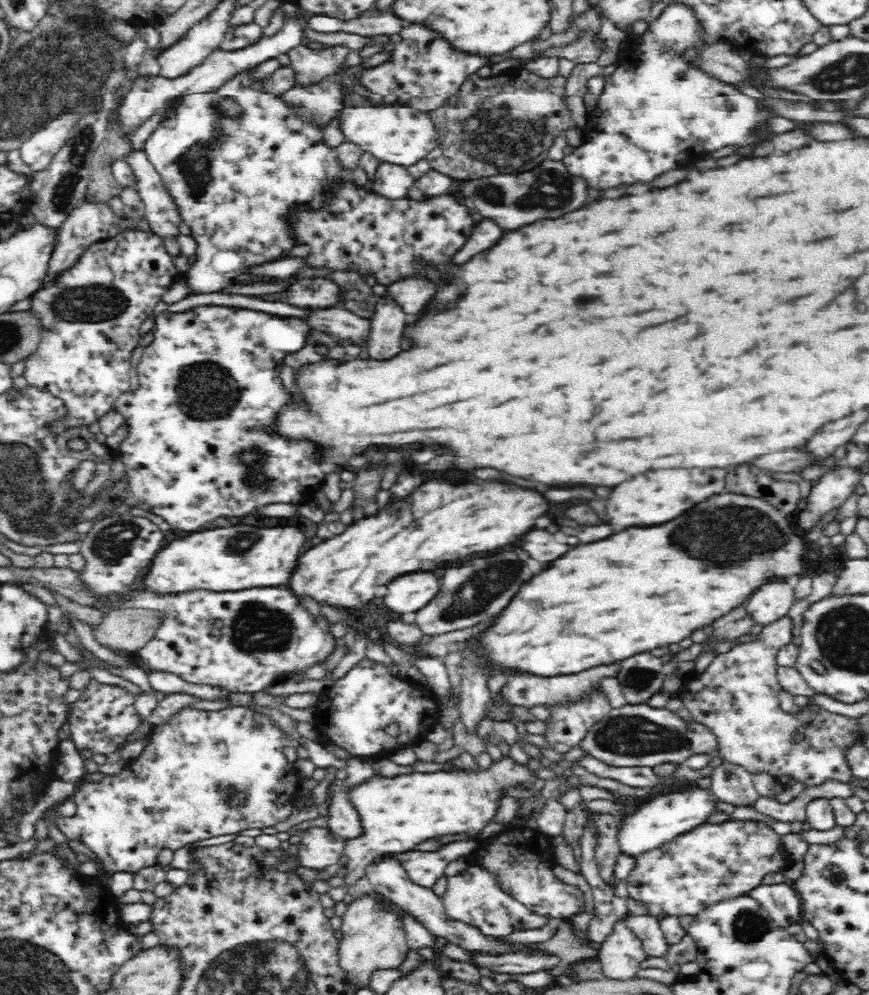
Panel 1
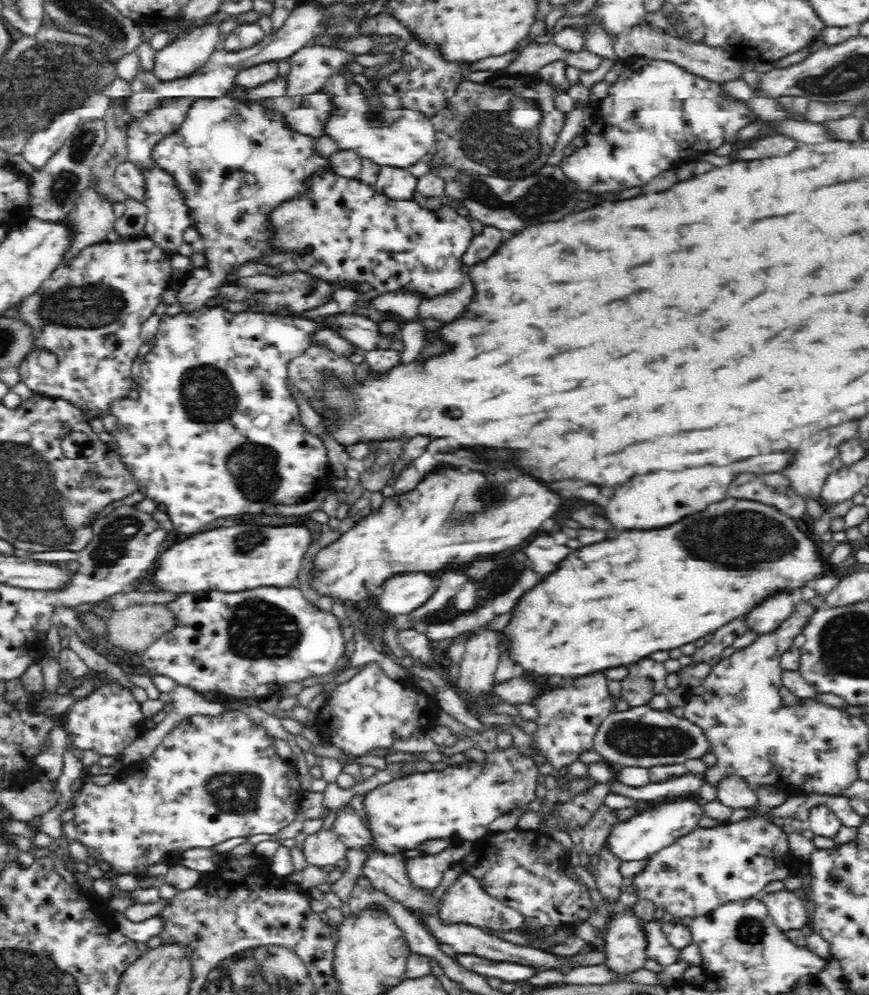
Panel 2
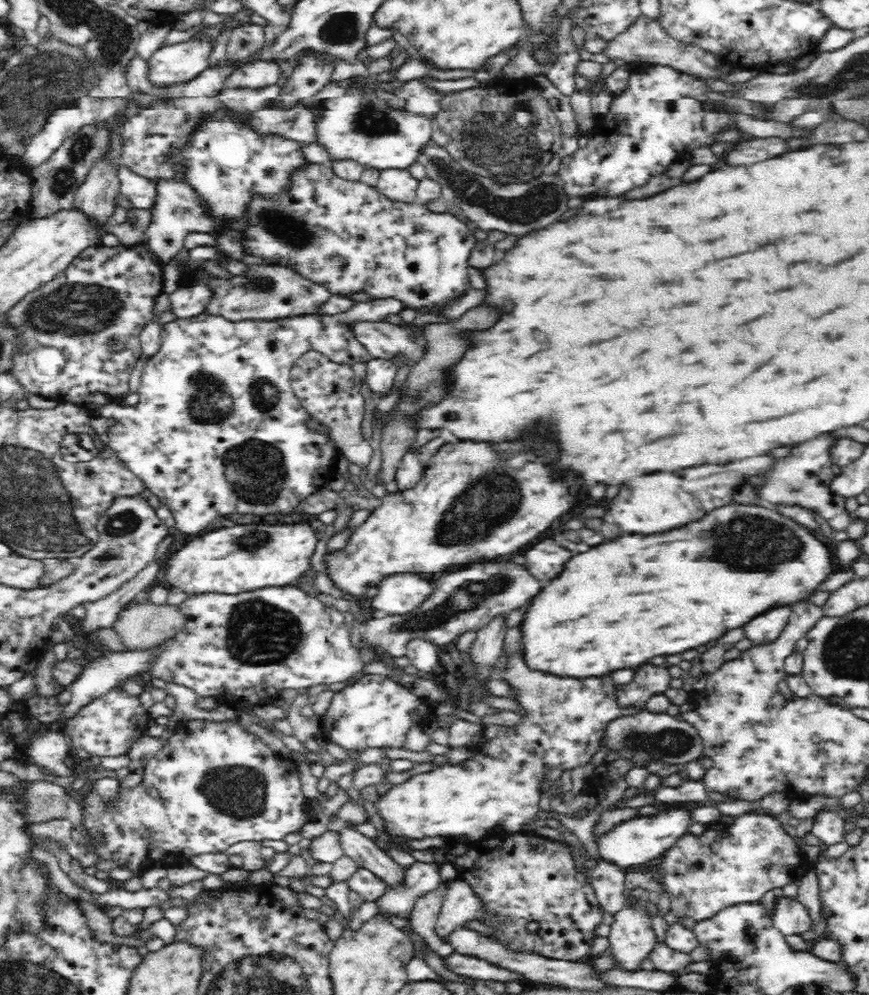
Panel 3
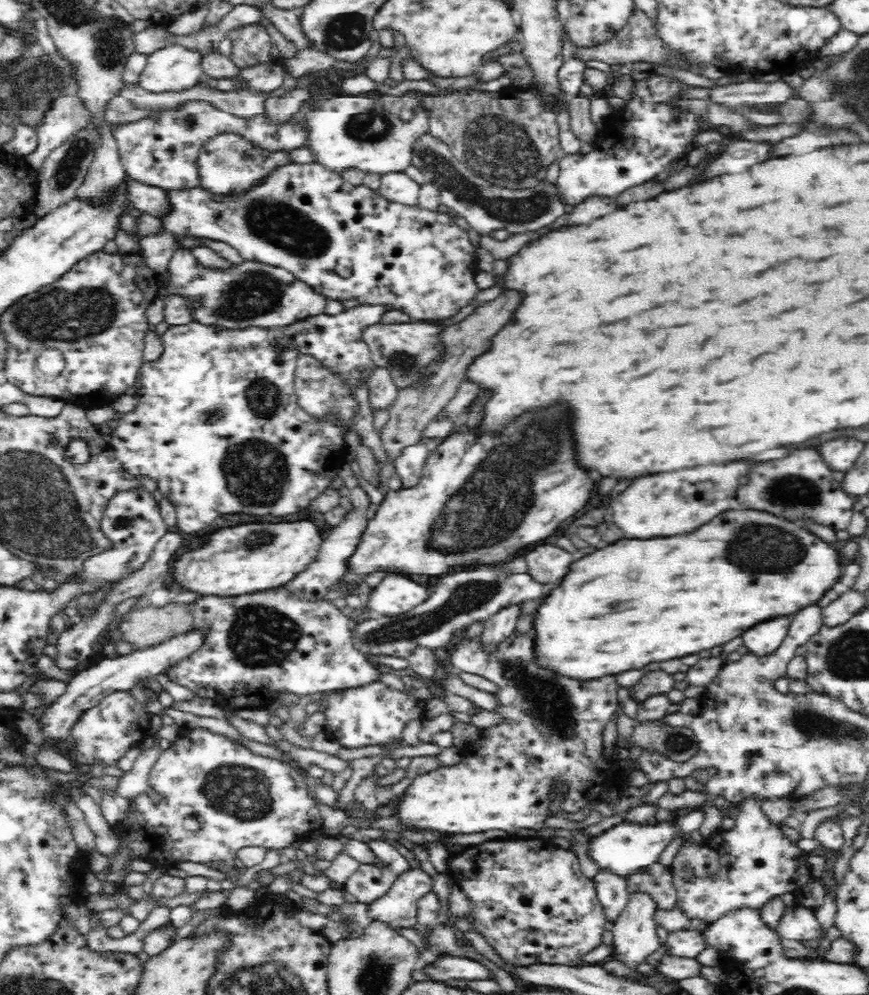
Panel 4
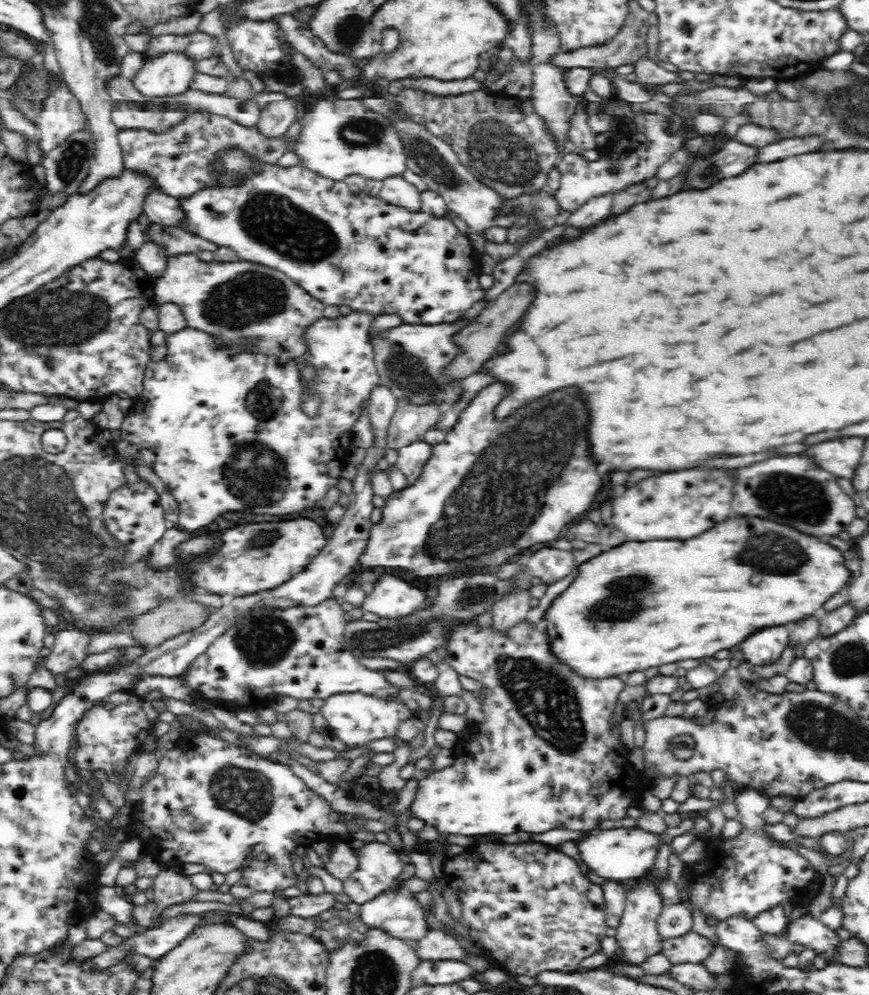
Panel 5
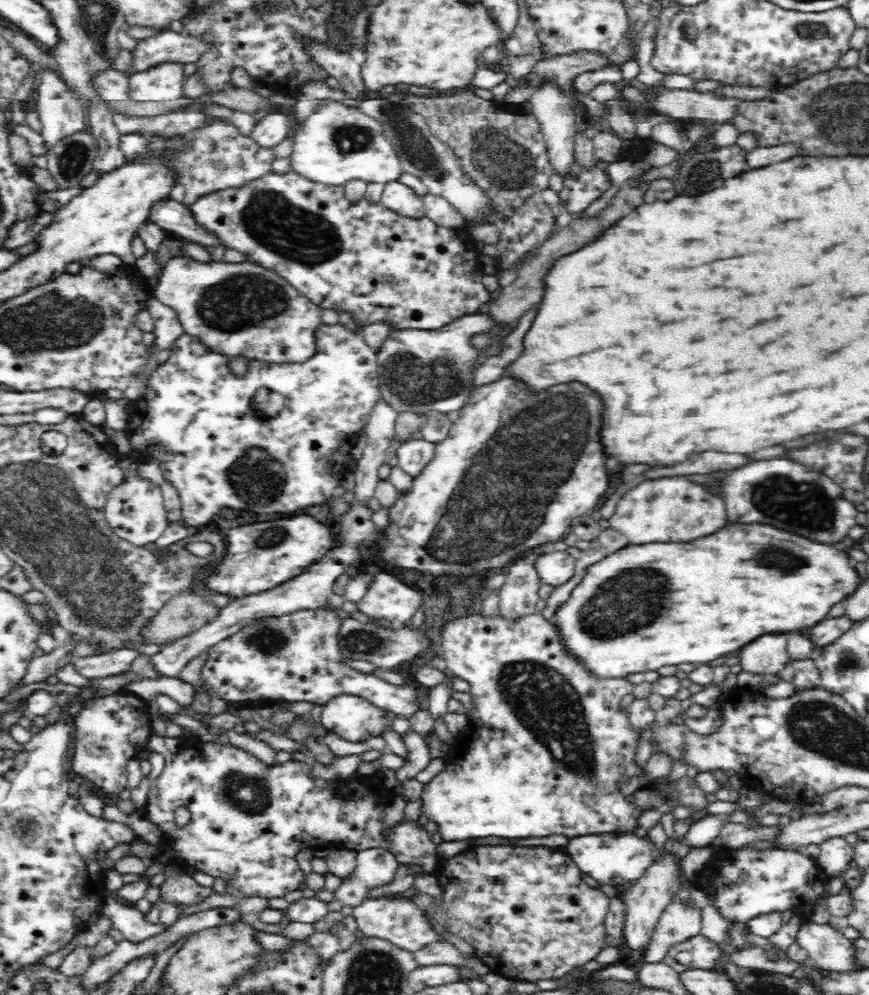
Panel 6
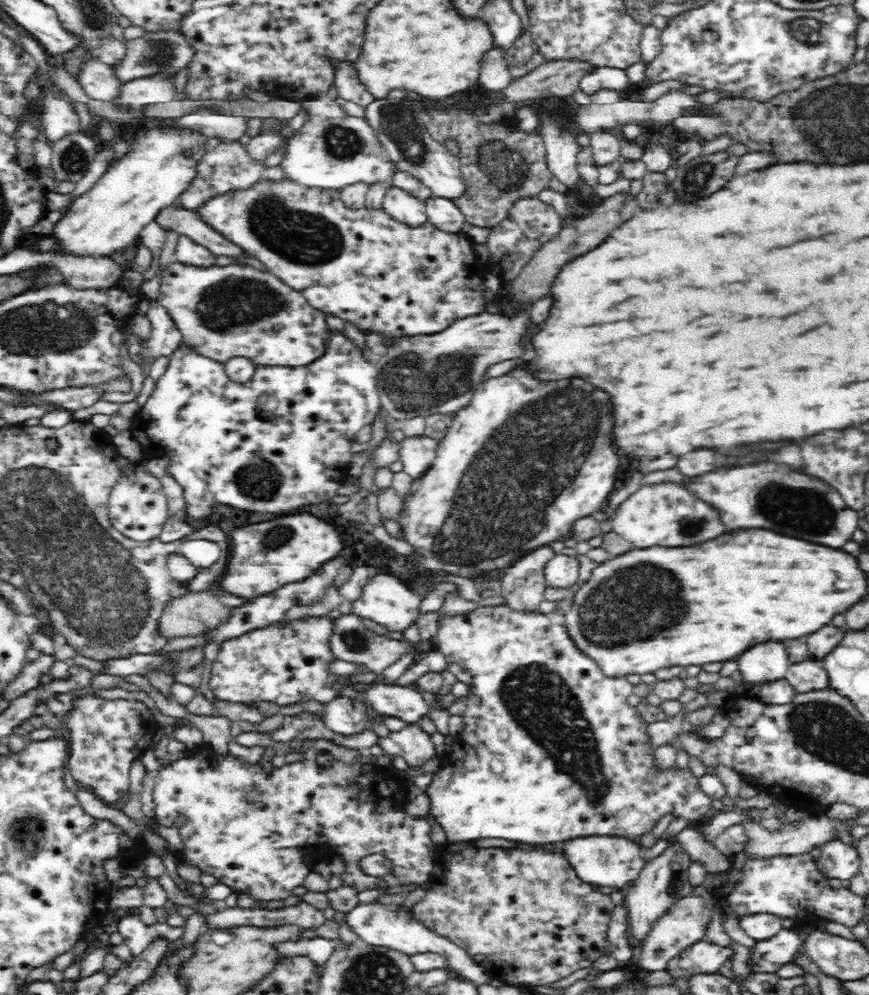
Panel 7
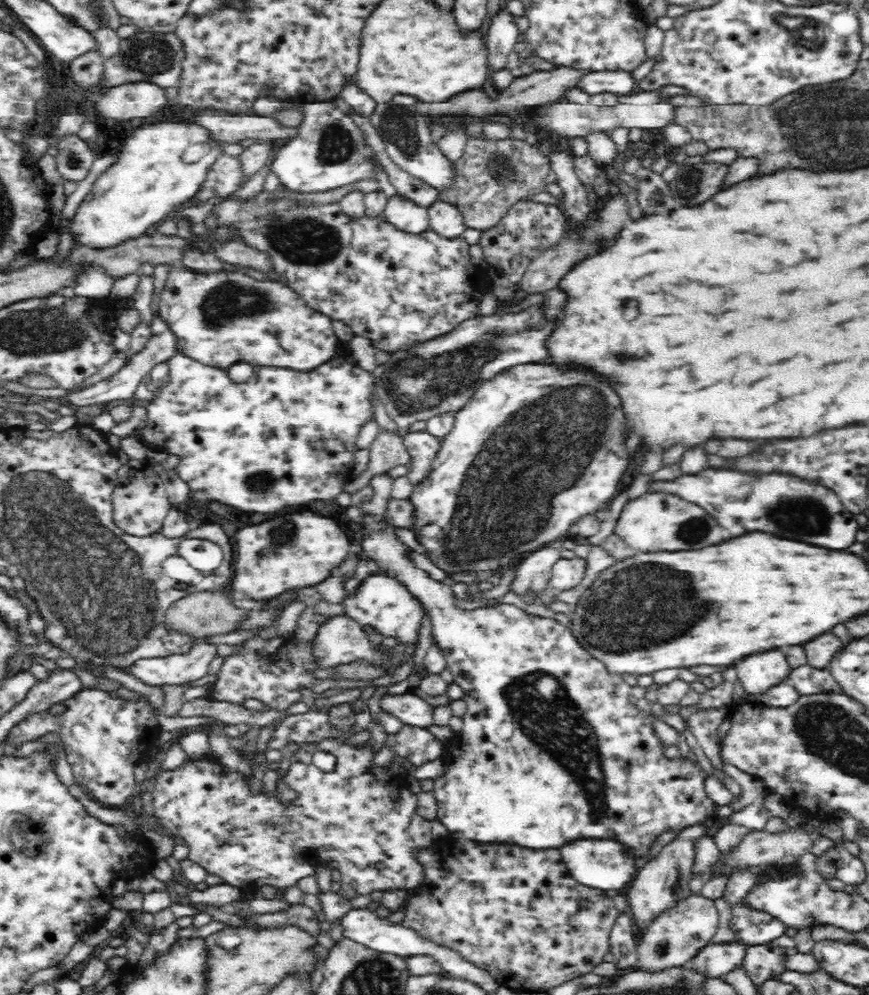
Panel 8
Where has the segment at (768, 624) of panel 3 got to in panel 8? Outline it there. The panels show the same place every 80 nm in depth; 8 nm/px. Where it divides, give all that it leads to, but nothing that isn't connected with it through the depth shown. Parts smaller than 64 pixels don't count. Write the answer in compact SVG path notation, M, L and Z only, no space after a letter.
M772 648L772 650L744 656L736 664L736 670L745 692L756 694L764 692L779 682L786 681L790 664L786 660L786 654L780 648Z

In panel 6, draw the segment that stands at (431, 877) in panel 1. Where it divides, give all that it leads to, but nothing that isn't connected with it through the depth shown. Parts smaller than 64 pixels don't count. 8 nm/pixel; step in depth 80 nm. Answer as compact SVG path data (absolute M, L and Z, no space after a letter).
M391 895L366 899L362 904L353 907L351 912L356 920L358 930L363 932L366 938L370 935L378 935L378 937L388 939L388 941L412 952L434 939L444 939L428 923L423 914L424 911L412 901L412 898L394 898Z

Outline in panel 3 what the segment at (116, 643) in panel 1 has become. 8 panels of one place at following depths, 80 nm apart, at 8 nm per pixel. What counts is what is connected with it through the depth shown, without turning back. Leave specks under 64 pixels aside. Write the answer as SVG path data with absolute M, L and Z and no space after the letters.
M130 602L111 628L128 651L148 651L174 636L184 623L185 617L176 605Z

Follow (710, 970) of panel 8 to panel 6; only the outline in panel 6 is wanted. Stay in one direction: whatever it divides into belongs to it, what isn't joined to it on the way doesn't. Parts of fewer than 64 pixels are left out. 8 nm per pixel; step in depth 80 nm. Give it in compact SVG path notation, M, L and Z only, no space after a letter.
M695 934L689 939L673 944L664 955L664 960L676 972L689 968L712 970L717 956L722 952L716 943L704 935Z

